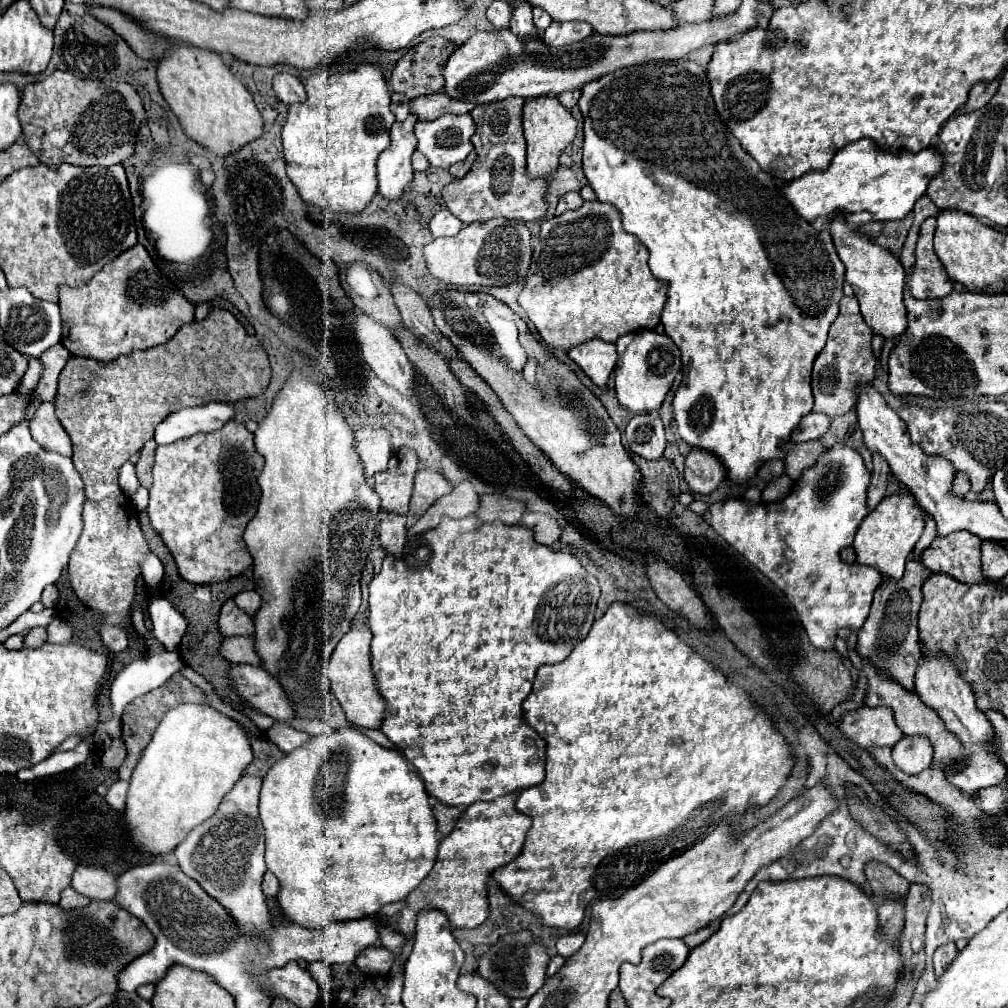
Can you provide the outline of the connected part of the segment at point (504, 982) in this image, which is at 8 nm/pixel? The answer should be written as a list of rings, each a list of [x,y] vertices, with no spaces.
[[[521,930],[519,934],[505,934],[497,944],[493,944],[481,956],[477,972],[509,998],[531,998],[545,982],[547,960],[549,954],[539,942],[535,942],[535,936],[529,930]]]

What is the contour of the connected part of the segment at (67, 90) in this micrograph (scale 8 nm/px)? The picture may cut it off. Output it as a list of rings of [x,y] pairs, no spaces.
[[[59,70],[41,82],[27,84],[19,104],[23,142],[27,142],[41,164],[53,168],[63,162],[109,168],[127,160],[135,152],[137,132],[145,120],[143,100],[131,84],[79,80],[71,72]]]

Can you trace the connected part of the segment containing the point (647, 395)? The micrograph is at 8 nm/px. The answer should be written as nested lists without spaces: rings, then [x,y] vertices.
[[[639,330],[617,340],[619,360],[615,366],[615,392],[619,404],[635,414],[659,410],[677,372],[681,370],[681,352],[665,334]]]

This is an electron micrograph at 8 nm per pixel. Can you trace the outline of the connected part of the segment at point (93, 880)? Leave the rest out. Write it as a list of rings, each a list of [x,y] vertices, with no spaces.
[[[77,866],[71,876],[71,888],[91,900],[113,900],[117,892],[115,876],[103,872],[103,868]]]

